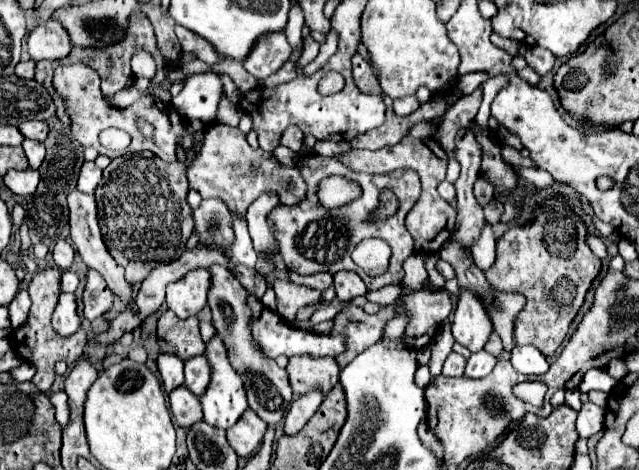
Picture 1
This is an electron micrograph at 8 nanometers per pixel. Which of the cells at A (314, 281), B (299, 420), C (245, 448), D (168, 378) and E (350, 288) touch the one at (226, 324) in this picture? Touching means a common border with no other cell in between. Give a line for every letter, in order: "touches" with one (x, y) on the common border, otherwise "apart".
A: apart
B: touches (288, 408)
C: touches (258, 415)
D: apart
E: apart

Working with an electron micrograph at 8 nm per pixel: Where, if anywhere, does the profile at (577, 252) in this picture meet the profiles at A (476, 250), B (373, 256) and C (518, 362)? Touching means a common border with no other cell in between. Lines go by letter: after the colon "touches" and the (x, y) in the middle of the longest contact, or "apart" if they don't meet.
A: touches (495, 257)
B: apart
C: touches (534, 347)

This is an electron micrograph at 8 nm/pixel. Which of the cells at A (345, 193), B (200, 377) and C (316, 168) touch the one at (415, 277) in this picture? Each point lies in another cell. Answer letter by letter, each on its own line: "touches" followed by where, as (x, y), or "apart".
A: apart
B: apart
C: touches (402, 266)

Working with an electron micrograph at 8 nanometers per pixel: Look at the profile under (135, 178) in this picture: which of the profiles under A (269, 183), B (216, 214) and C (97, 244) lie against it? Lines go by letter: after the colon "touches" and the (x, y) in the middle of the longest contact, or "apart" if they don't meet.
A: touches (187, 177)
B: touches (193, 220)
C: touches (106, 246)

